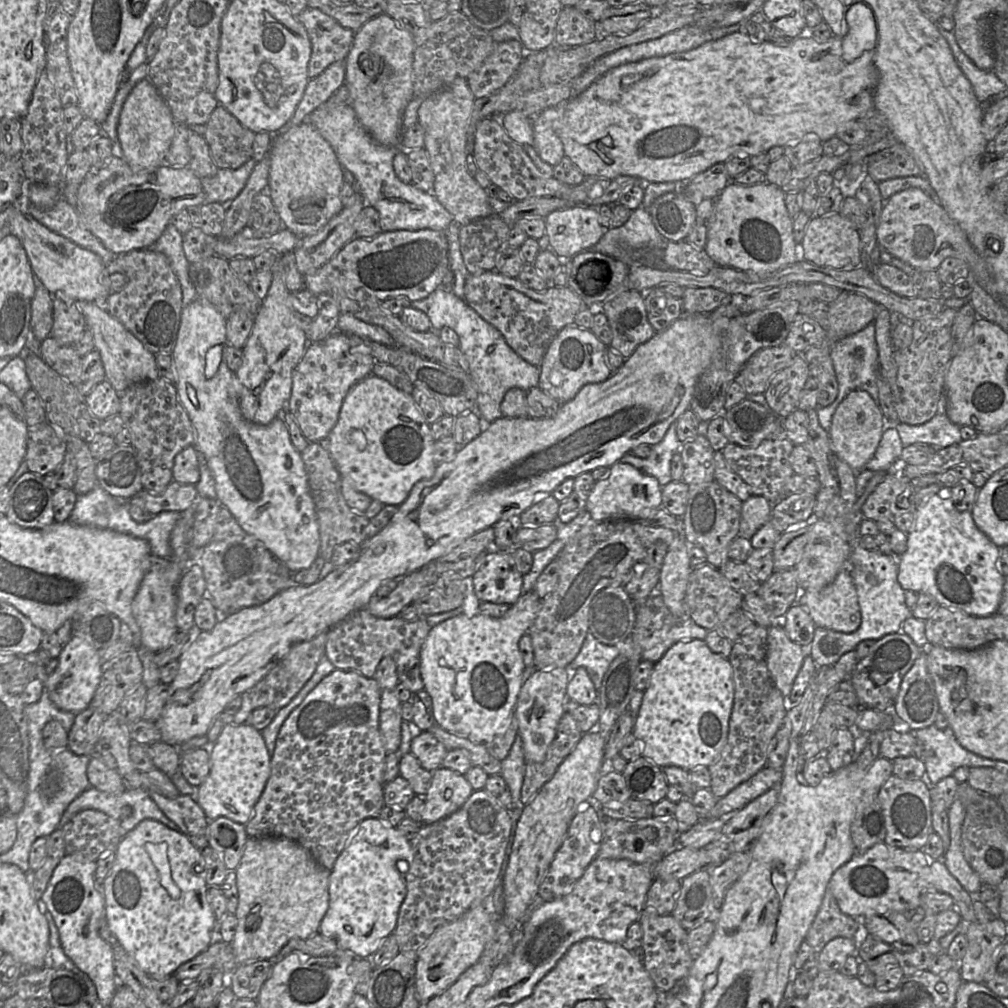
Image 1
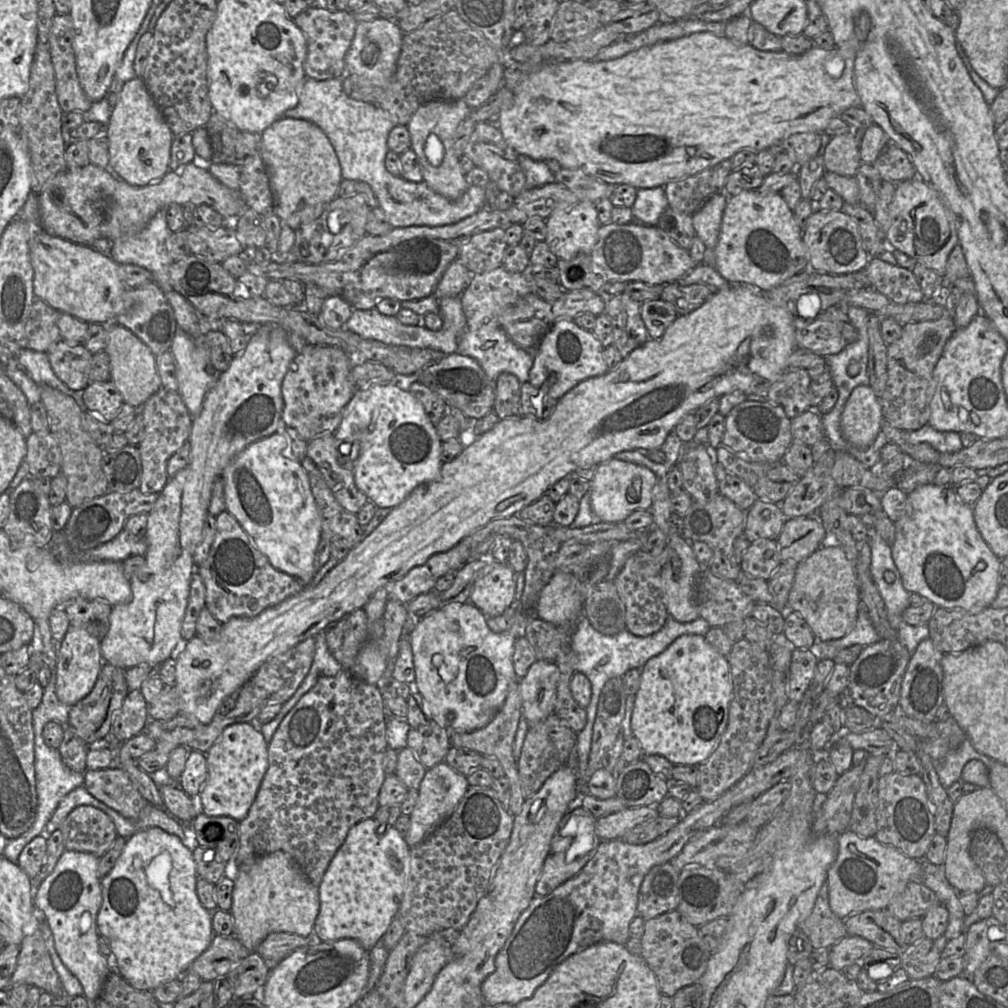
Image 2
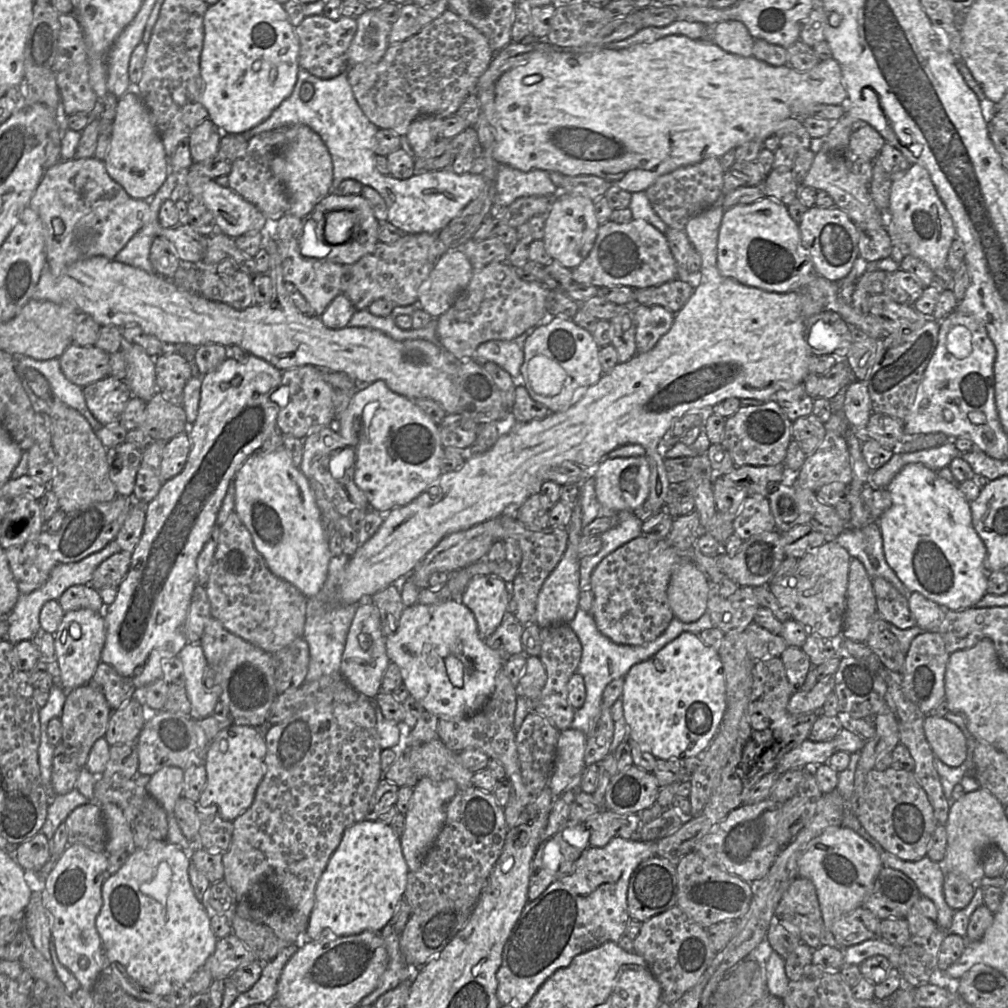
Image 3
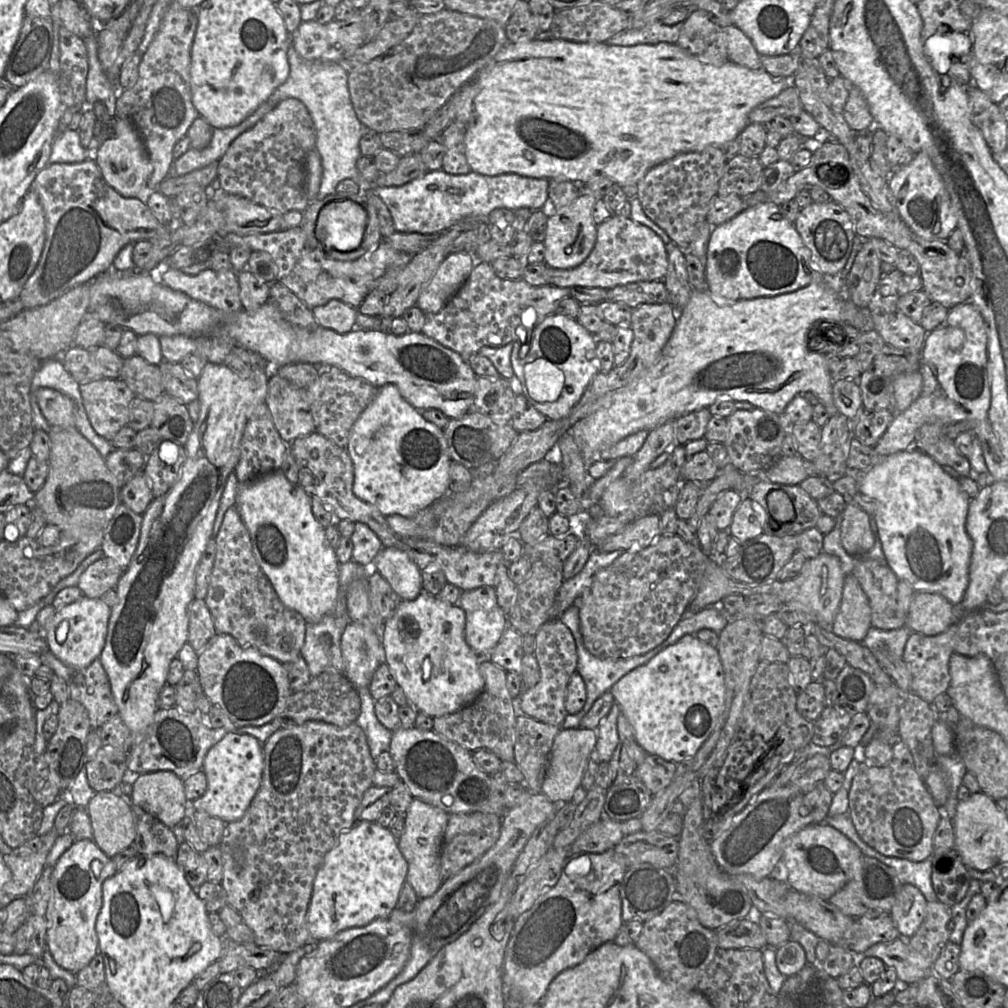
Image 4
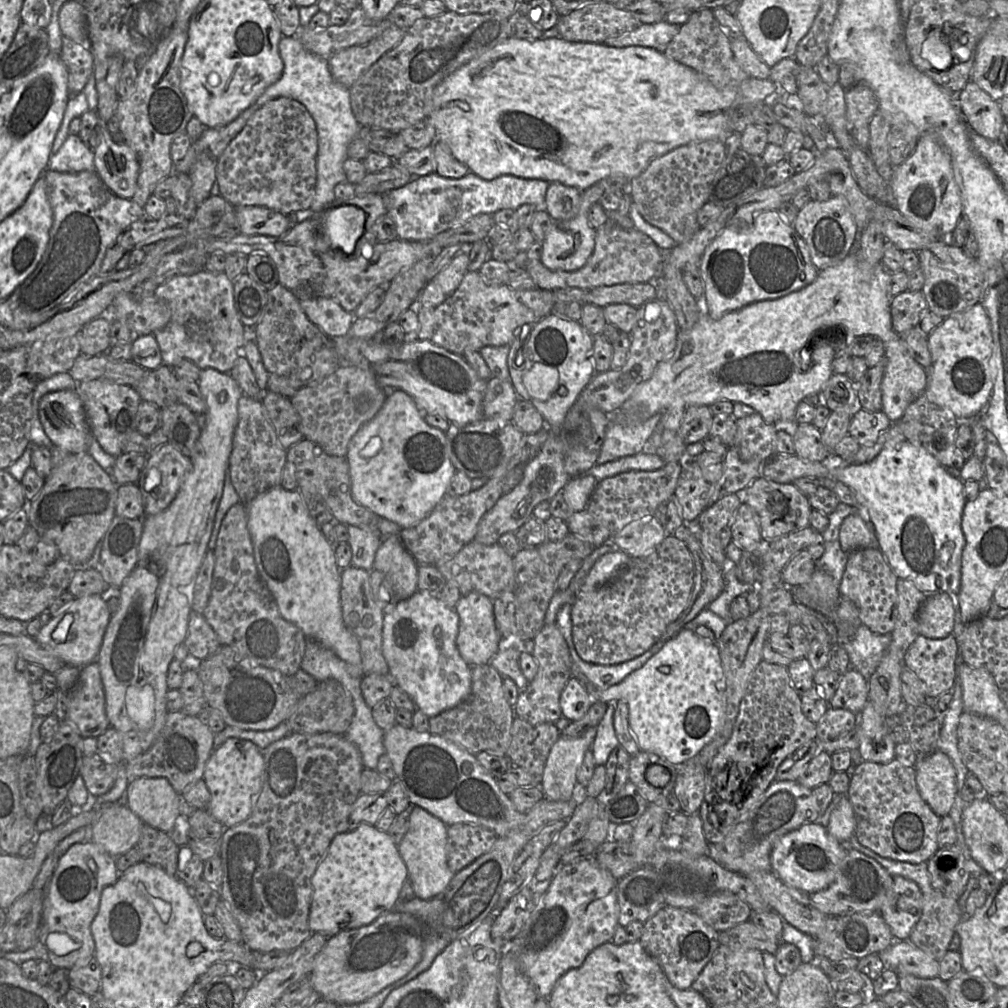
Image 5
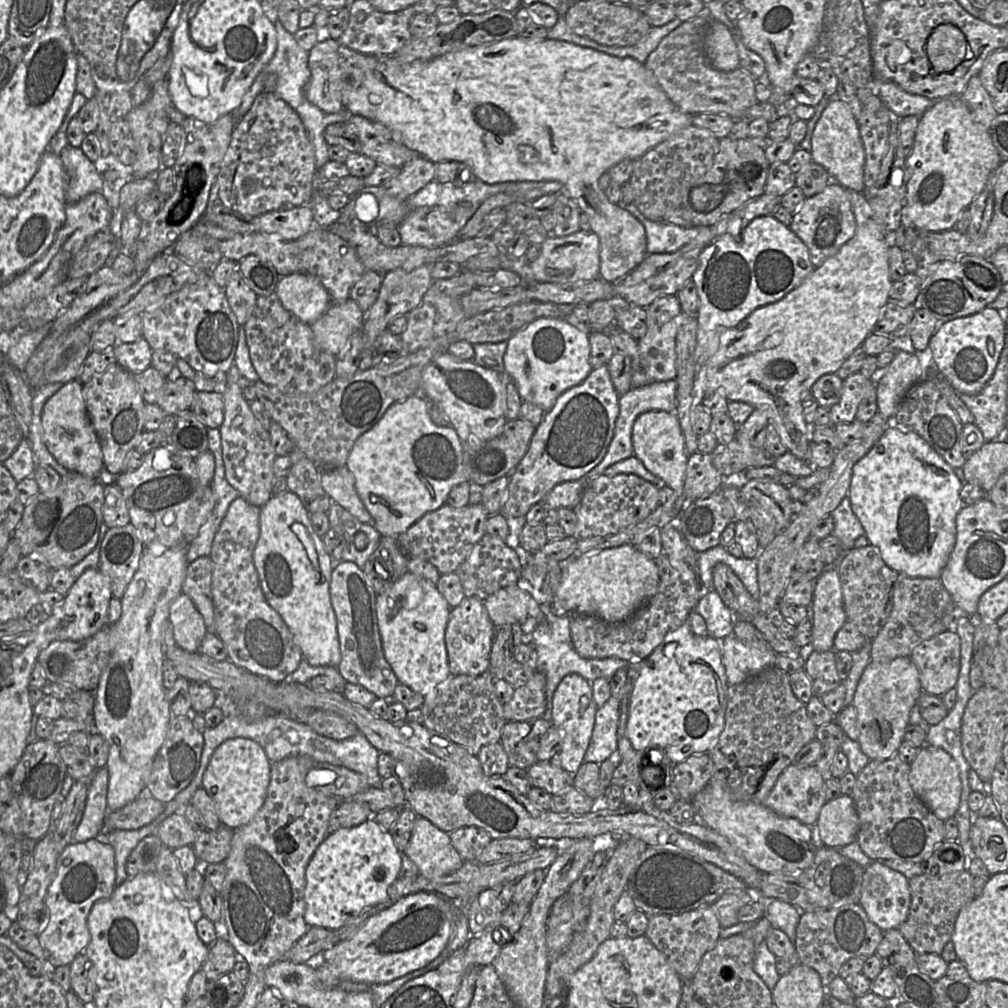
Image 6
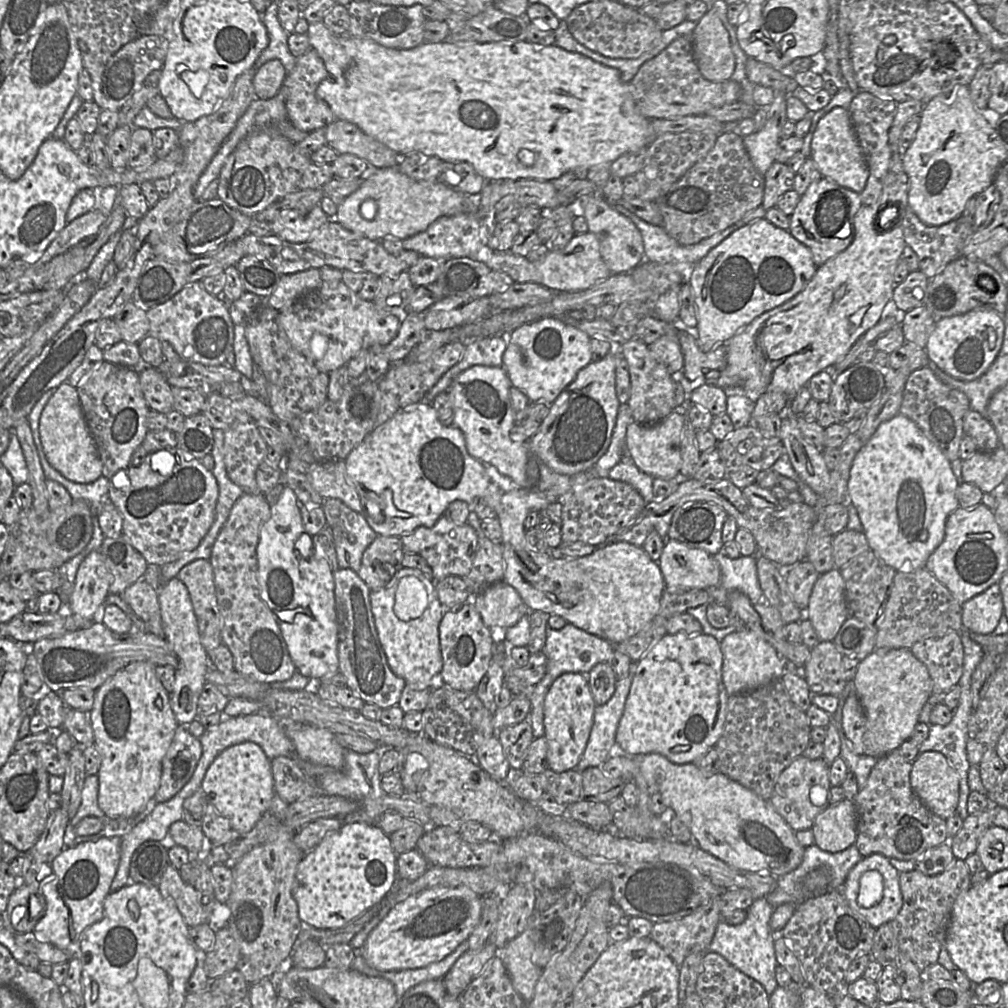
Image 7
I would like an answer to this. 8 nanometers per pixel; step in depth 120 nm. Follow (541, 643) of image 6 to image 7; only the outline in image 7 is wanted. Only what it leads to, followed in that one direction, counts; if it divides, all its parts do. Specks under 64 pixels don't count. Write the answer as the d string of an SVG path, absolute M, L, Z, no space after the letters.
M571 623L559 630L547 626L546 642L542 652L547 658L547 667L544 677L532 687L530 694L531 710L528 715L534 739L544 735L544 700L546 693L553 681L563 673L574 672L587 675L598 663L606 662L612 664L614 659L614 646L609 641L574 626Z

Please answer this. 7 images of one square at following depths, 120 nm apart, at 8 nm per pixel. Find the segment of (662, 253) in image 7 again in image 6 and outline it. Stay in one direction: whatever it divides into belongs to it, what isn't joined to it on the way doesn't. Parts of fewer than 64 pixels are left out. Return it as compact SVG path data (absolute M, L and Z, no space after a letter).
M634 203L623 208L644 226L648 254L673 253L690 243L707 246L715 239L715 227L682 227L663 221L653 221L646 218Z

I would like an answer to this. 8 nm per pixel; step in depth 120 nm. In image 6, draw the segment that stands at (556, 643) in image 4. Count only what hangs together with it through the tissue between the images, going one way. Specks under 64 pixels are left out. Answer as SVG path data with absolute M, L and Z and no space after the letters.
M535 671L527 683L515 689L510 701L503 705L505 720L521 722L542 718L547 705L545 685L545 675Z

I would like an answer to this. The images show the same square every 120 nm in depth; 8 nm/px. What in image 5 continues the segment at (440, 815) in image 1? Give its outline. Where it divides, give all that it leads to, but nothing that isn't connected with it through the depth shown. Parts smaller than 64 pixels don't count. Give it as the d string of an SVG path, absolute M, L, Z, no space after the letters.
M419 806L411 809L409 829L398 851L406 864L414 894L420 899L430 899L446 889L454 872L449 868L446 854L447 826L438 818Z

